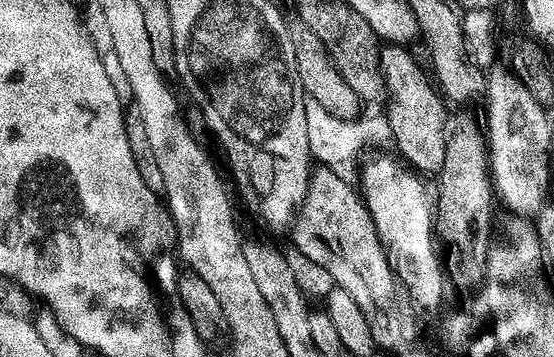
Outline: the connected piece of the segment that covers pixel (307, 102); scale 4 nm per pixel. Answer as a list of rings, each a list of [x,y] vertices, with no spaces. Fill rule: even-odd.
[[[305,95],[302,102],[311,157],[319,165],[328,168],[338,178],[348,183],[353,183],[357,179],[358,158],[364,148],[391,141],[391,128],[385,113],[381,111],[370,116],[361,115],[357,120],[342,121],[329,114],[317,100],[310,96]]]

